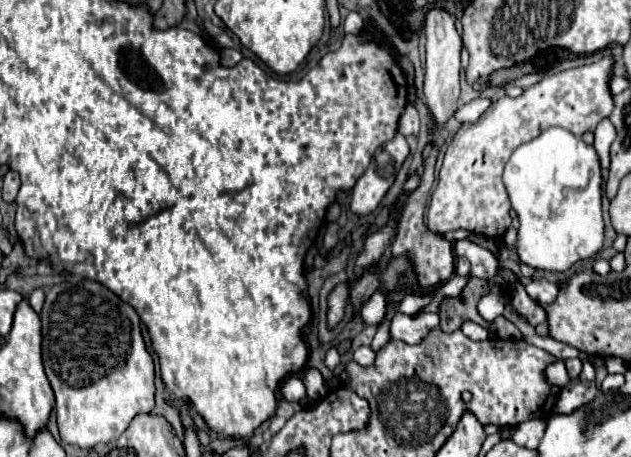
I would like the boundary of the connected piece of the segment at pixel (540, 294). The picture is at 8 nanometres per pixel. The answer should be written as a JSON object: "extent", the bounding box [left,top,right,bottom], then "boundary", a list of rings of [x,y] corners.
{"extent":[525,279,557,303],"boundary":[[[531,279],[525,283],[525,291],[531,299],[539,303],[553,303],[557,297],[557,283],[551,283],[547,279]]]}

